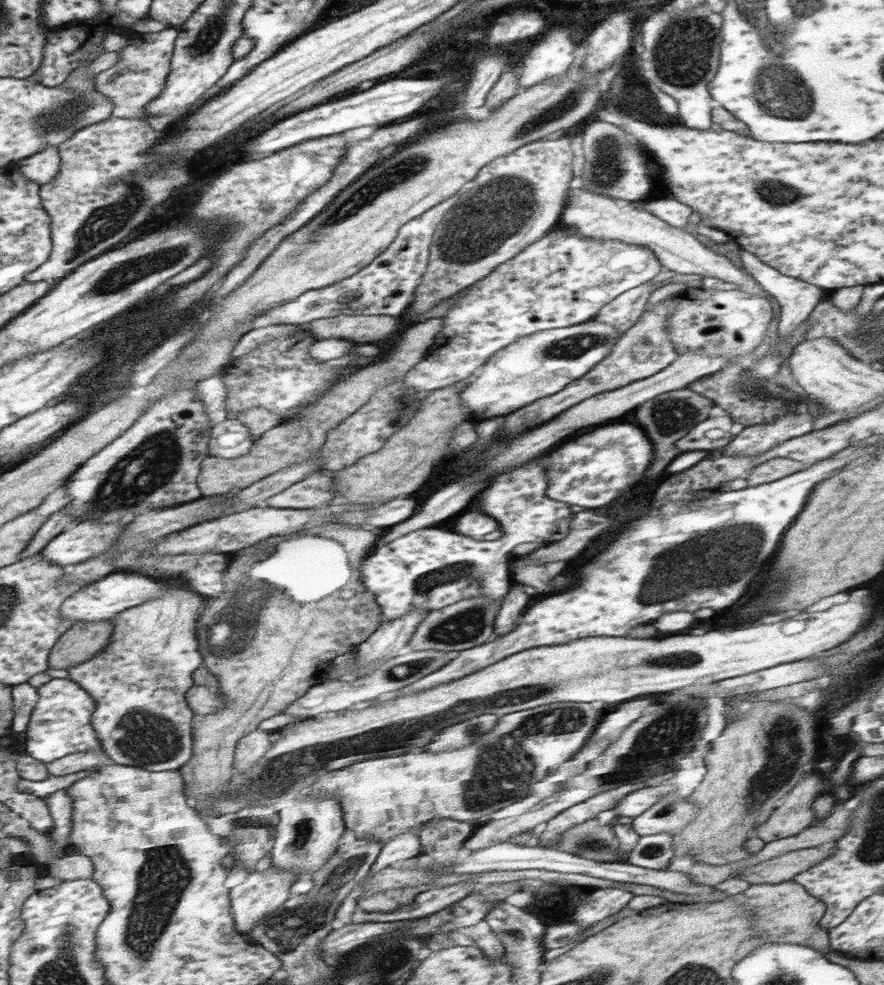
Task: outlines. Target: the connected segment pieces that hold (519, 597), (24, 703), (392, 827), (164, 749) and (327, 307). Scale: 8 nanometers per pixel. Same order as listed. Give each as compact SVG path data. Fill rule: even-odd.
M516 584L516 588L512 588L508 594L508 600L500 602L499 610L497 611L495 625L496 633L493 637L504 636L508 632L512 632L518 622L524 608L528 606L530 598L522 592L522 586Z
M20 684L14 689L15 698L15 722L13 724L13 736L18 741L18 748L22 753L27 750L27 742L29 739L28 730L32 722L32 714L40 702L40 691L34 688L32 684Z
M554 703L511 712L499 717L494 730L466 748L437 753L410 753L394 758L372 757L324 775L308 790L304 790L300 797L338 798L344 808L347 830L356 832L353 838L376 840L383 846L404 832L418 836L418 830L430 820L450 818L467 821L489 814L492 816L496 811L528 796L530 784L542 780L548 770L580 754L580 750L596 734L596 728L600 728L604 714L606 710L596 710L588 703L560 703L560 706Z
M168 577L158 580L162 582L164 586L168 586L168 593L156 597L146 603L132 607L127 611L122 612L114 619L114 624L116 624L116 631L112 635L112 641L110 645L104 649L104 652L100 653L98 657L86 661L80 665L75 665L70 670L68 670L69 676L72 680L75 680L77 684L80 684L88 692L91 692L98 701L99 707L95 712L94 723L96 731L100 733L100 739L104 743L104 750L113 758L116 764L120 765L136 765L140 768L152 769L152 771L162 772L162 771L180 771L190 763L195 755L195 739L194 739L194 729L192 728L192 722L194 722L194 709L190 706L188 700L188 692L192 690L194 686L194 672L198 668L202 668L205 663L203 648L200 647L200 637L198 628L200 626L200 618L203 616L203 610L207 607L208 596L203 595L200 591L196 590L188 579L182 577Z
M458 194L437 204L431 211L412 219L410 223L404 224L391 246L354 276L326 288L308 291L292 301L286 301L280 307L264 311L264 315L256 319L253 329L275 327L280 324L302 325L340 315L402 316L413 302L416 287L421 283L422 275L427 269L434 232L456 202Z

